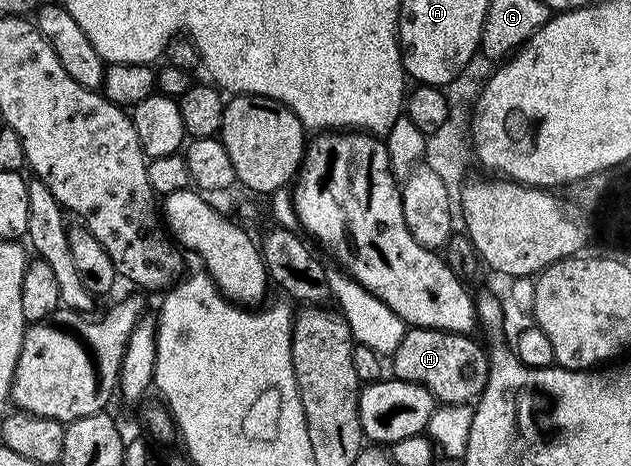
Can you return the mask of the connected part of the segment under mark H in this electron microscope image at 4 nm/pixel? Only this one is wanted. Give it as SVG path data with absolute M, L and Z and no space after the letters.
M410 328L392 355L393 373L405 382L415 382L430 390L439 403L464 405L482 397L490 375L490 360L485 349L474 343L473 337L443 330Z

